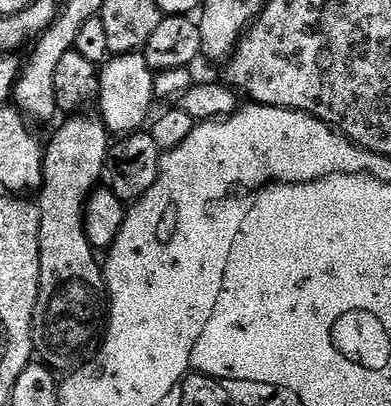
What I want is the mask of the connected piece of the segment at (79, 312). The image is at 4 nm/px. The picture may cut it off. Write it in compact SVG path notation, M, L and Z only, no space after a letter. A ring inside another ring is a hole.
M101 115L74 116L66 120L58 128L58 133L44 144L42 154L42 186L37 189L36 203L40 214L40 286L38 287L38 306L34 313L34 351L37 359L45 364L47 368L58 374L66 374L75 368L81 368L97 353L100 347L100 337L103 335L108 319L108 297L106 295L106 277L103 265L96 257L96 250L88 242L86 237L86 204L90 201L90 195L99 187L106 170L106 158L110 154L112 143L111 133L106 131L106 124L102 121Z

